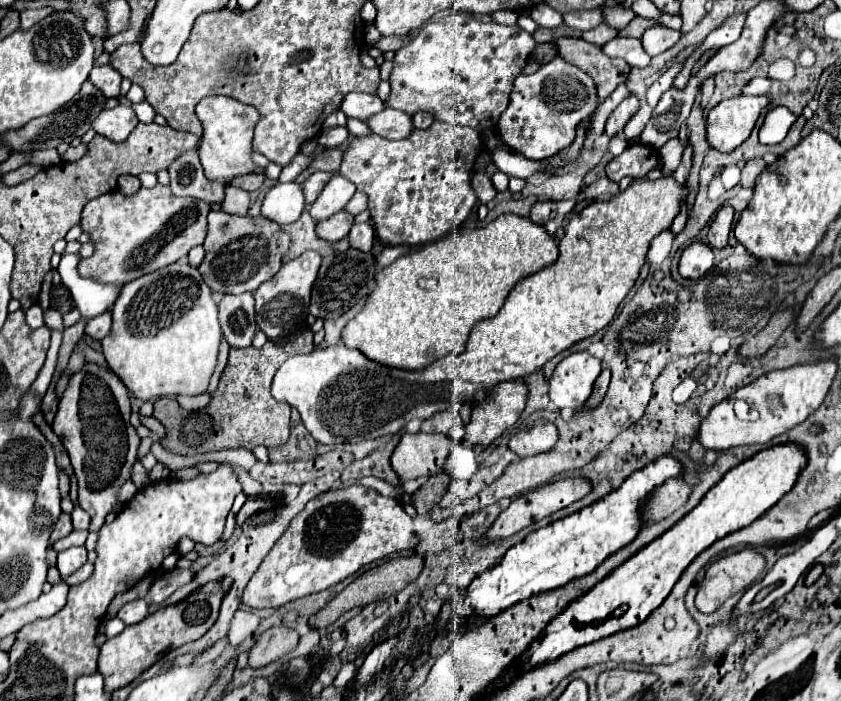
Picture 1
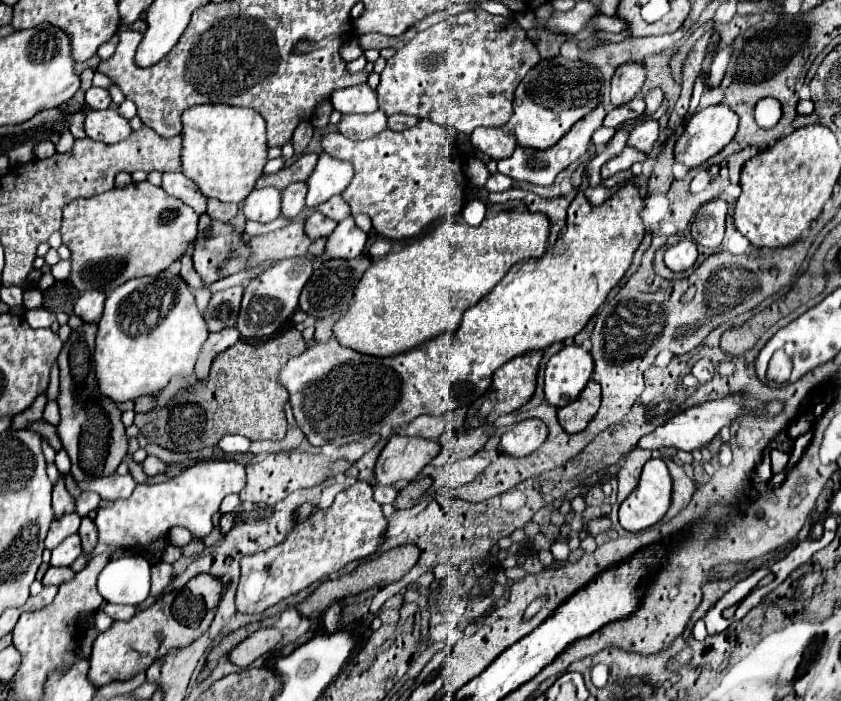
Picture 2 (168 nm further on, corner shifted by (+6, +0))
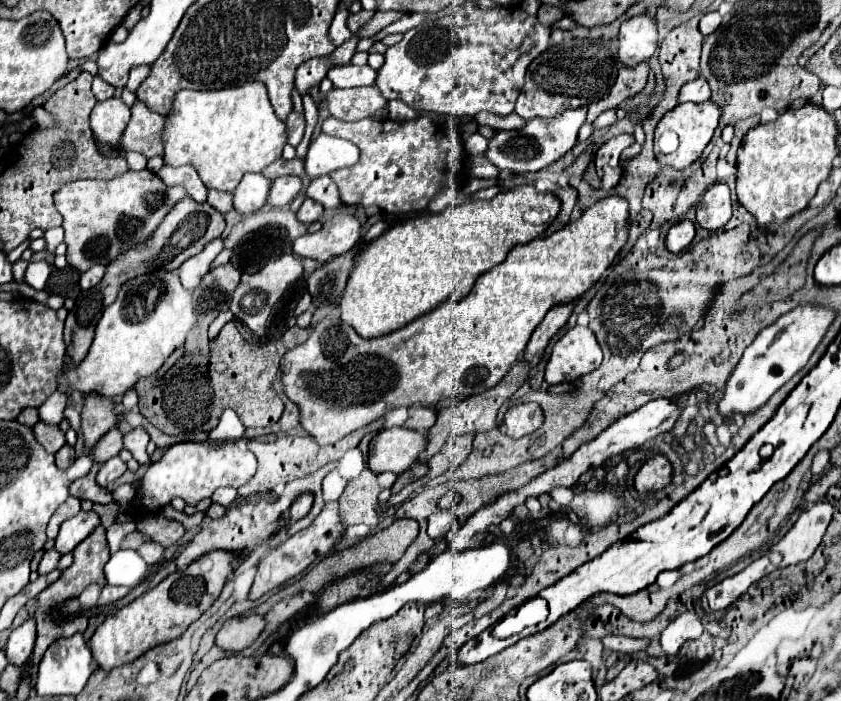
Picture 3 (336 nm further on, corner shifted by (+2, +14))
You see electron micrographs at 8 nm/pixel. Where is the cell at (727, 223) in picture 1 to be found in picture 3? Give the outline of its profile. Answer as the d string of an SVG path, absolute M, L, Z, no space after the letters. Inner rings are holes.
M713 184L697 204L697 224L705 230L721 230L731 218L727 184Z

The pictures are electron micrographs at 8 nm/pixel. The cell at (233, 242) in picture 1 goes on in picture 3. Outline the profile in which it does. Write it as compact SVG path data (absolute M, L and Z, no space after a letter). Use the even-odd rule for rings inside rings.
M217 238L213 242L209 242L199 254L195 254L193 258L189 258L187 262L183 262L179 266L179 278L181 278L181 284L187 288L187 290L193 290L201 278L209 272L209 266L211 262L217 258L217 254L225 248L223 244L223 238Z

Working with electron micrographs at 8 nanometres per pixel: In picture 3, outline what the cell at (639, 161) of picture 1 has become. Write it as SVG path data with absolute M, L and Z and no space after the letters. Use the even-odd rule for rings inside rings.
M621 134L615 138L609 138L607 142L603 142L595 154L595 166L597 166L597 174L601 176L605 168L615 168L619 166L619 156L625 148L629 148L631 144L635 144L635 136L633 134Z

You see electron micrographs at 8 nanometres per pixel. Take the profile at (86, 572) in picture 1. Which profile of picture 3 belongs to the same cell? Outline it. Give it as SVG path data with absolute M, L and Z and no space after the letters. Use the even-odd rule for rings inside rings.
M55 548L47 550L45 556L43 556L43 560L41 560L41 564L39 564L39 574L53 572L57 568L57 564L59 564L59 558L61 558L61 554Z

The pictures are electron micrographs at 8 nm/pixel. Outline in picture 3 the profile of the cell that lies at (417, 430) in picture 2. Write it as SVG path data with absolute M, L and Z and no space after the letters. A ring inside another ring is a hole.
M411 406L411 408L409 408L409 418L407 418L405 426L411 428L411 430L417 430L417 432L427 432L435 422L437 422L437 412L435 412L435 408Z

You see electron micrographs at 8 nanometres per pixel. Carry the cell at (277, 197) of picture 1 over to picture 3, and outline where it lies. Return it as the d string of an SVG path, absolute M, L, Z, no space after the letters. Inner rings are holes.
M263 174L243 176L243 180L239 182L239 186L233 192L235 210L241 214L253 214L253 212L261 210L267 204L271 184L273 182L269 178L265 178Z

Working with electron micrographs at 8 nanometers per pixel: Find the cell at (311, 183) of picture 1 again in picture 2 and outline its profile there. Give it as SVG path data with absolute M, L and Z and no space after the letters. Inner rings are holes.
M295 182L289 184L283 192L281 192L281 216L283 218L295 218L301 214L301 208L305 206L305 182Z

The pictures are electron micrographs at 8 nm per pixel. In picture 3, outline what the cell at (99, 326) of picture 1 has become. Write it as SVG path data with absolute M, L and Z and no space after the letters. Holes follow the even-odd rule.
M97 264L91 270L83 272L81 274L81 290L89 290L89 288L97 286L103 280L103 274L105 274L105 268L101 268L101 264Z

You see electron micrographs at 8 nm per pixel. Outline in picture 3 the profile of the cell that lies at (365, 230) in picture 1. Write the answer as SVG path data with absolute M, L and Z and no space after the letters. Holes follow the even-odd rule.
M341 204L335 214L323 222L323 228L319 232L293 240L293 252L303 258L327 262L333 256L345 254L359 242L361 222L349 212L349 206Z

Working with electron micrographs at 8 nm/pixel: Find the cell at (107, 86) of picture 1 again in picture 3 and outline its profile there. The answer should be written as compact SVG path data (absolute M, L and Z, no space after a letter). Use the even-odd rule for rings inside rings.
M99 76L93 78L93 94L95 94L97 100L107 100L107 98L113 96L113 92L115 92L115 88L113 88L111 84L107 84L107 82L101 80Z

